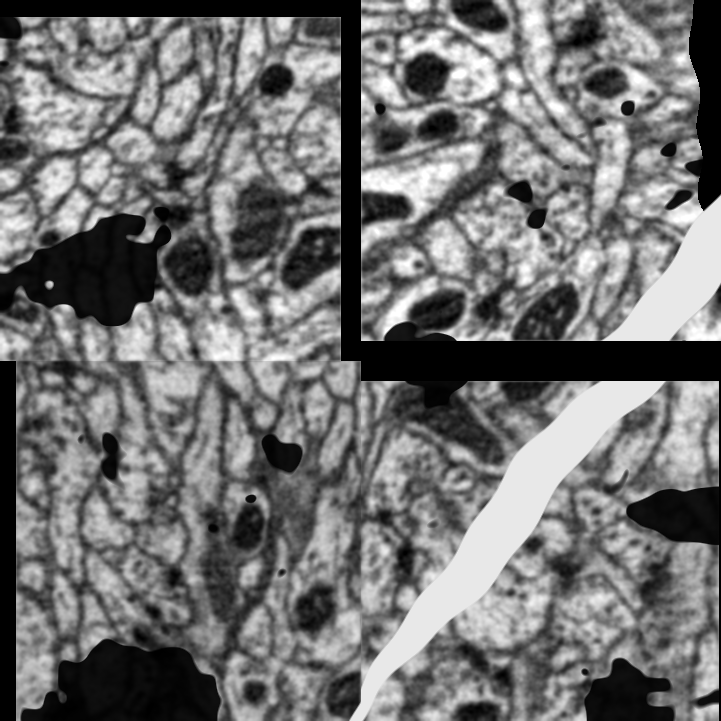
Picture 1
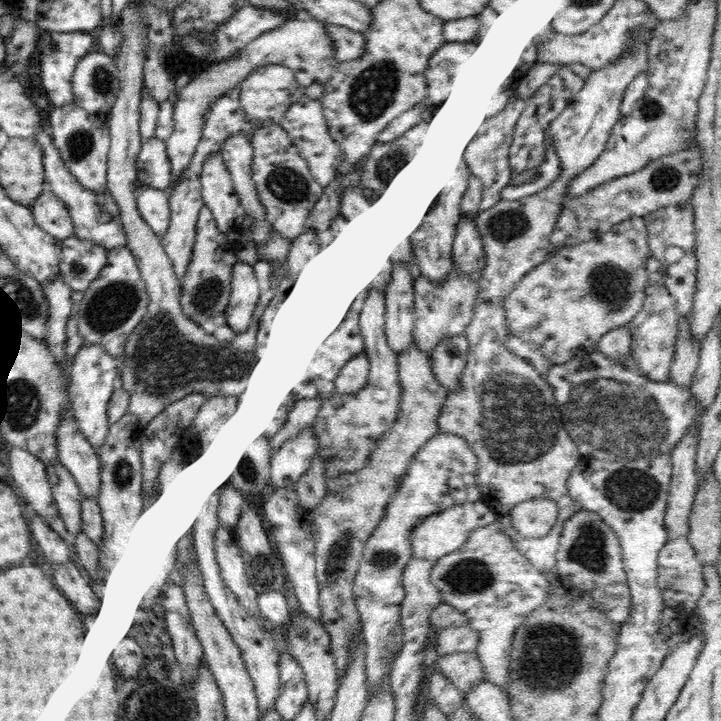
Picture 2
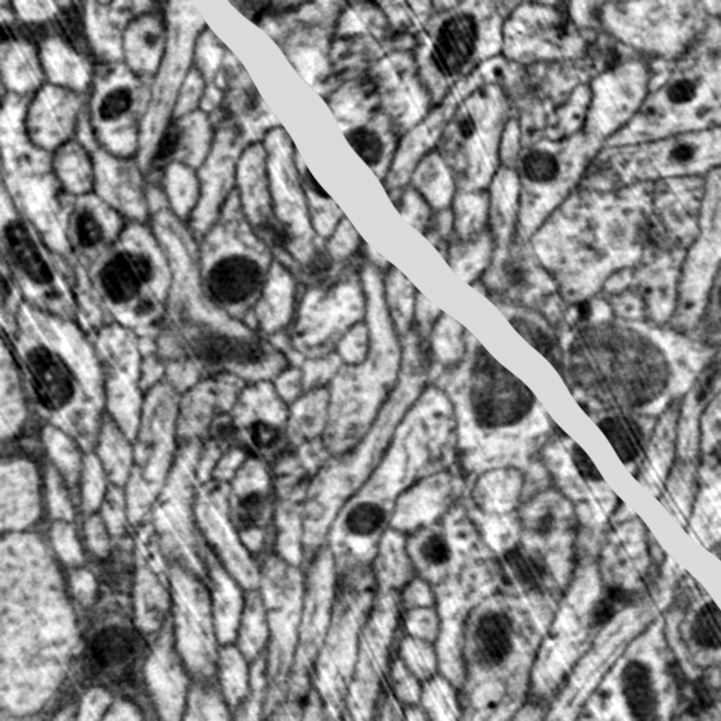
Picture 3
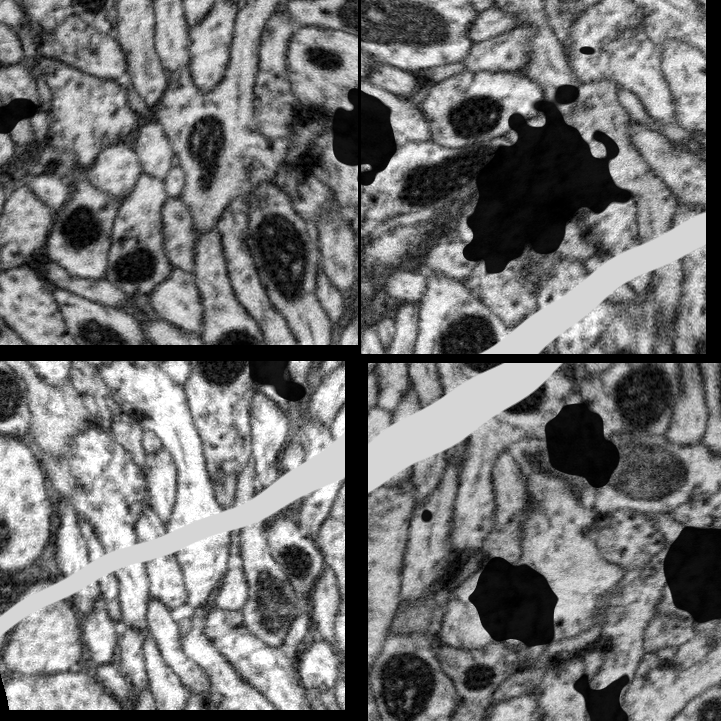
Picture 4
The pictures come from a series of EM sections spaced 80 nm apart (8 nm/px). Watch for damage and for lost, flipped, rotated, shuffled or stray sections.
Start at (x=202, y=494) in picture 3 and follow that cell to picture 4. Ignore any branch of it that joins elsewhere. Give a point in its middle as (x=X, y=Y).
(x=269, y=670)

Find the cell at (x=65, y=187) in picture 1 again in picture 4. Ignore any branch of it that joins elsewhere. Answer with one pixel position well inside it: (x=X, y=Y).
(x=115, y=169)

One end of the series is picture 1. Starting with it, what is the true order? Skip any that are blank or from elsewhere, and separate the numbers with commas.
1, 4, 3, 2

